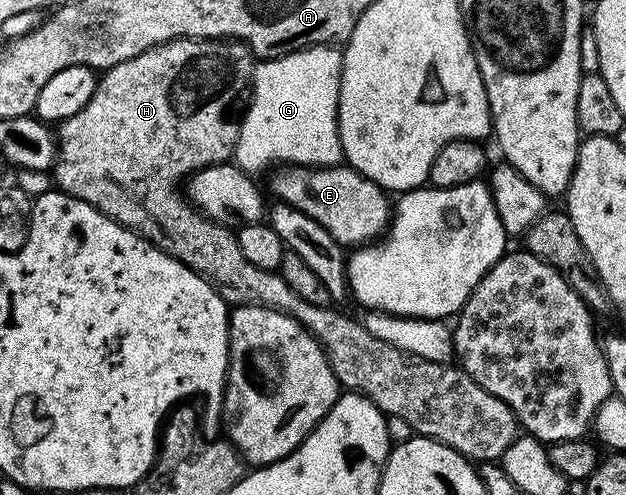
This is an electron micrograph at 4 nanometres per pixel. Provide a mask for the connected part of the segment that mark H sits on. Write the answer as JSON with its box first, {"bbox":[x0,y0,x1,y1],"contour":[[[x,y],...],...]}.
{"bbox":[53,37,521,463],"contour":[[[194,37],[154,45],[133,59],[125,59],[125,63],[117,63],[96,80],[93,99],[89,99],[77,115],[58,122],[57,160],[53,166],[55,181],[59,184],[56,186],[70,197],[89,203],[118,225],[132,229],[173,259],[185,263],[185,267],[210,281],[228,306],[264,305],[300,321],[323,348],[340,386],[369,398],[388,418],[404,421],[412,434],[445,443],[472,463],[498,462],[514,443],[521,426],[511,408],[501,403],[497,395],[489,395],[489,391],[485,391],[485,387],[477,384],[458,364],[413,357],[385,343],[385,339],[377,339],[362,320],[354,321],[338,313],[335,310],[338,308],[331,305],[317,307],[305,303],[305,299],[285,283],[279,272],[253,267],[241,251],[238,236],[228,226],[218,225],[200,213],[181,192],[181,186],[192,173],[234,158],[239,126],[255,80],[256,64],[255,54],[241,41]]]}

